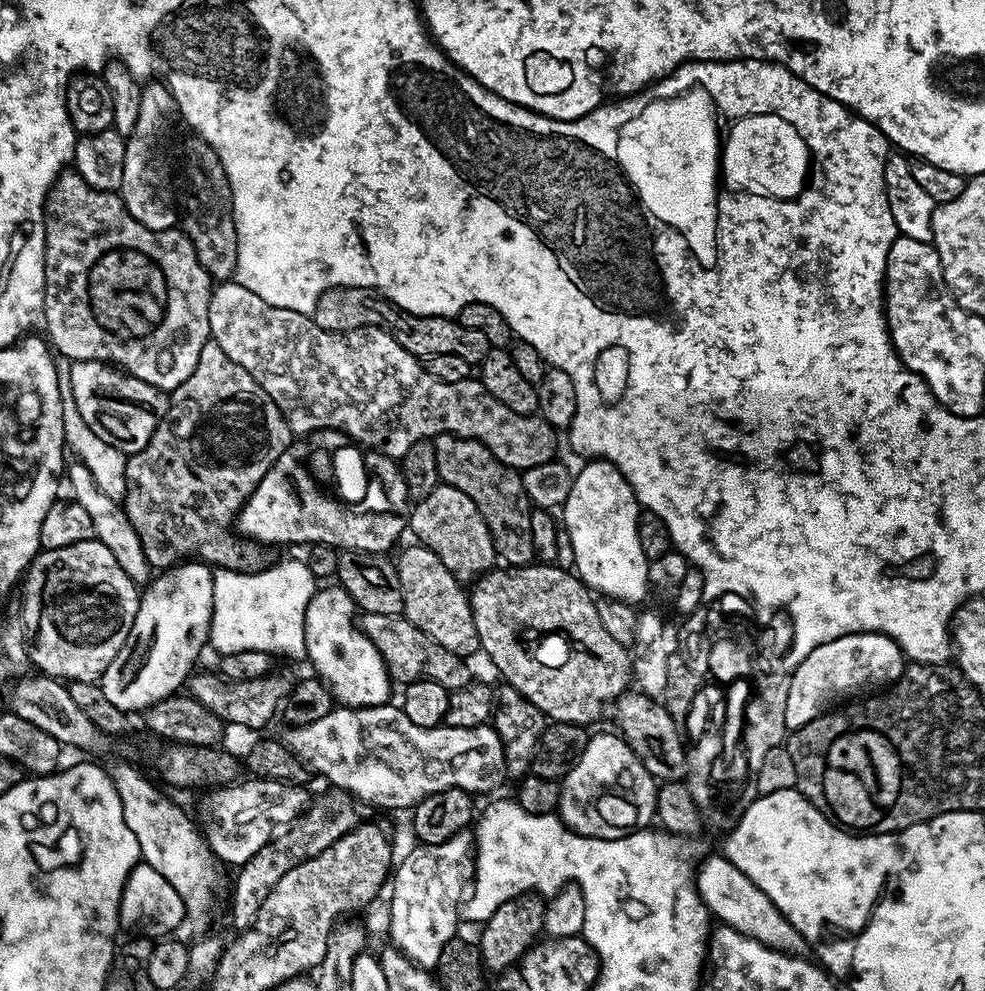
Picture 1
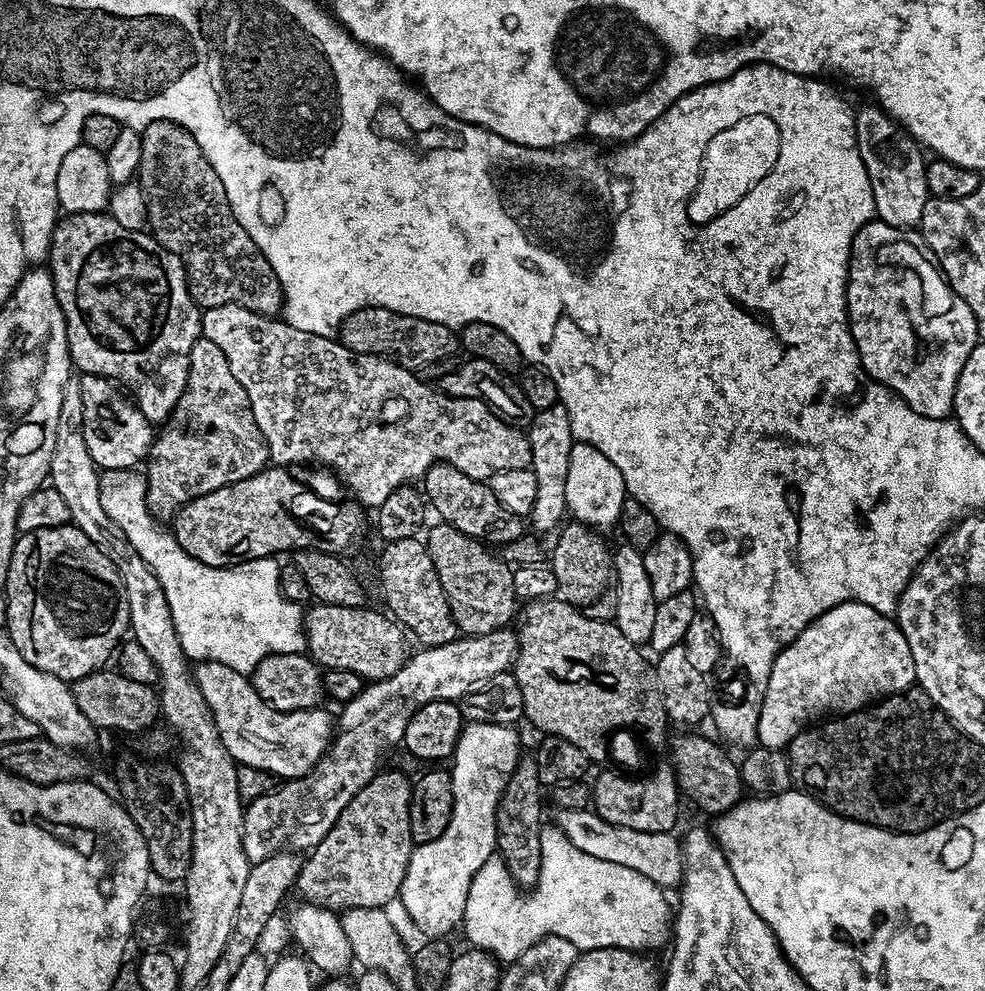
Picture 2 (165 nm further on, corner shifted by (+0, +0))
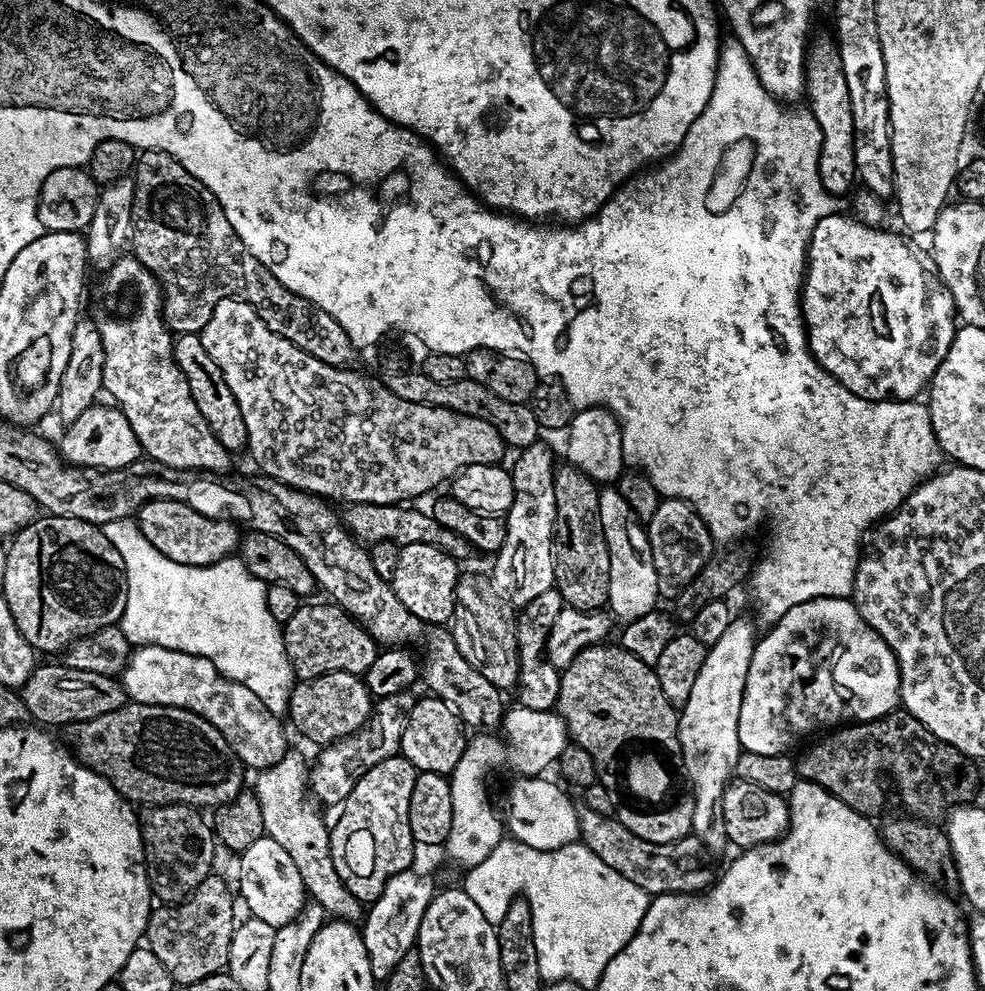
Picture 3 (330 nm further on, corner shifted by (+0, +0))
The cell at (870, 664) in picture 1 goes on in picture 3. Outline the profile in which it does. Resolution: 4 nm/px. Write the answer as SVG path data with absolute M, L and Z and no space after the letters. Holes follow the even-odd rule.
M823 596L795 604L790 606L790 610L786 610L786 614L782 614L782 618L777 624L771 625L765 632L768 633L765 636L763 633L757 639L756 649L752 651L750 670L746 674L746 686L742 694L742 710L738 714L738 738L743 751L754 754L782 755L789 751L788 747L795 740L800 740L803 736L810 735L811 732L819 733L821 730L832 730L837 726L847 726L861 720L877 720L886 714L897 711L900 704L900 667L898 662L894 658L890 646L886 646L886 642L881 636L864 621L862 614L858 614L856 605L852 603L851 599L842 596Z

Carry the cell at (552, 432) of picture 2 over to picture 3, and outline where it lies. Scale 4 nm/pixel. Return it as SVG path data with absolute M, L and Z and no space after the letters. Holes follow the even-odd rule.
M539 440L530 446L521 449L514 464L510 466L512 481L514 482L515 496L511 503L510 510L505 513L504 521L506 526L506 536L499 551L495 553L494 568L492 570L492 580L490 584L493 593L506 604L514 605L514 608L521 608L538 598L539 594L554 586L554 566L553 566L553 538L556 514L556 498L554 498L554 473L556 461L551 448Z

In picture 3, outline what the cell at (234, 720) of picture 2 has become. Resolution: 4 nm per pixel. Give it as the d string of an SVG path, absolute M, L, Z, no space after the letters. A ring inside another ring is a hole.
M142 644L133 649L120 681L125 695L133 703L174 706L206 718L206 722L210 722L210 726L214 726L214 730L218 730L218 734L230 742L236 757L249 769L268 768L289 751L290 744L284 737L284 728L276 721L279 719L267 712L260 705L258 697L250 694L244 684L223 676L214 662L206 658L153 644Z

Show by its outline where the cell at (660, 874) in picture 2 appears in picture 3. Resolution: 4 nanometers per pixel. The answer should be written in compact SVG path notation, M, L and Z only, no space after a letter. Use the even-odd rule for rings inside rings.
M520 778L512 788L512 797L508 800L508 820L506 816L506 828L511 839L522 842L534 850L549 852L558 850L567 844L575 844L580 840L580 813L577 805L572 805L572 800L556 784L544 780L548 778Z

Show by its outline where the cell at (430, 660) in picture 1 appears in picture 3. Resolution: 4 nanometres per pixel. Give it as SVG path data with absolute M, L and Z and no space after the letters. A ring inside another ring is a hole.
M328 602L323 603L305 603L296 611L294 618L290 618L290 622L282 626L286 654L292 664L293 673L304 682L327 672L365 673L376 659L377 641L359 624L349 619L339 607Z

